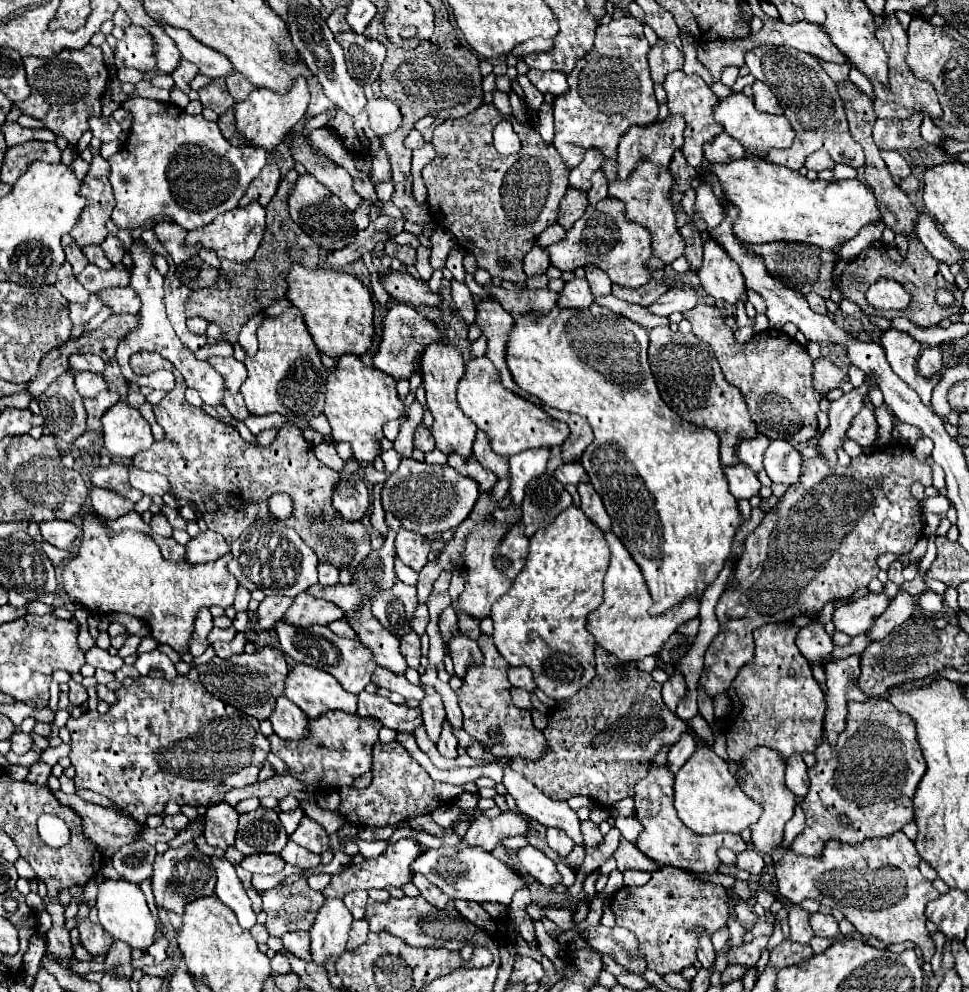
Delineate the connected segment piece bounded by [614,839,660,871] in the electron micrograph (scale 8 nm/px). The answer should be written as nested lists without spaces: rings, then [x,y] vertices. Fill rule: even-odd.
[[[620,839],[620,847],[614,853],[614,859],[618,861],[618,869],[626,871],[626,869],[640,869],[640,871],[660,871],[660,865],[656,861],[652,861],[650,857],[642,855],[636,845],[628,843],[626,839]]]

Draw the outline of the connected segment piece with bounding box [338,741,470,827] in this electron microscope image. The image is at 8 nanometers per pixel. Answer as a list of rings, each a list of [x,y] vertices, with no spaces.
[[[392,741],[388,745],[374,743],[372,749],[372,783],[366,789],[352,789],[342,787],[340,793],[340,815],[356,825],[370,825],[370,827],[386,827],[396,825],[400,821],[414,819],[418,815],[432,813],[438,805],[458,797],[464,791],[470,791],[470,785],[448,785],[448,783],[436,783],[430,779],[430,775],[406,753],[406,749]]]

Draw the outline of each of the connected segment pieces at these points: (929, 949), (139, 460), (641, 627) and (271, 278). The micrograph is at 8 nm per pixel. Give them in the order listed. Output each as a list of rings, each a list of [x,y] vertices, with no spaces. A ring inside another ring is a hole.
[[[898,831],[856,845],[832,839],[828,841],[828,847],[824,847],[820,859],[792,855],[792,851],[788,851],[780,865],[776,865],[776,879],[778,891],[788,903],[800,903],[806,897],[812,897],[826,907],[838,909],[860,933],[874,935],[882,939],[884,945],[910,941],[922,951],[924,961],[930,961],[936,949],[926,929],[924,907],[940,893],[922,877],[918,863],[920,855],[914,841]]]
[[[136,353],[130,358],[130,366],[137,375],[168,369],[176,378],[174,389],[166,393],[166,397],[154,407],[156,421],[166,431],[166,443],[152,445],[148,451],[136,455],[132,463],[138,469],[164,475],[170,481],[176,499],[196,501],[208,529],[218,531],[228,543],[242,535],[242,531],[250,525],[250,519],[272,519],[266,501],[272,493],[284,491],[294,499],[294,513],[282,523],[286,527],[294,527],[300,539],[304,539],[304,543],[318,555],[320,561],[328,561],[338,567],[348,565],[354,573],[356,565],[360,565],[372,551],[368,531],[364,529],[362,521],[344,523],[344,519],[340,519],[340,515],[332,511],[332,495],[336,491],[340,473],[324,467],[316,459],[312,445],[304,441],[302,431],[296,425],[282,427],[272,445],[254,447],[240,437],[236,427],[220,423],[218,419],[208,417],[200,407],[190,405],[184,397],[186,383],[181,373],[158,353]],[[168,435],[172,435],[172,439],[168,439]],[[226,495],[238,495],[244,501],[244,507],[232,509],[226,503]],[[204,497],[216,499],[218,509],[208,511]],[[254,497],[258,497],[260,501],[254,501]]]
[[[612,531],[604,533],[604,537],[612,553],[610,565],[604,577],[604,601],[596,611],[588,615],[586,627],[596,637],[596,643],[600,643],[608,653],[616,655],[620,661],[638,661],[646,655],[656,655],[662,643],[676,631],[678,625],[698,617],[700,599],[686,597],[680,605],[664,611],[662,615],[650,615],[648,609],[654,603],[640,565],[632,559],[628,549],[620,543],[620,539]]]
[[[292,167],[286,173],[286,177],[280,181],[280,187],[278,187],[274,199],[268,203],[268,207],[266,207],[266,231],[264,231],[264,237],[262,237],[262,243],[260,243],[256,255],[248,263],[222,261],[222,267],[218,271],[218,279],[214,285],[200,287],[200,289],[194,289],[190,293],[190,289],[184,287],[180,283],[180,279],[176,277],[174,261],[172,259],[168,261],[170,271],[164,277],[166,313],[168,313],[170,325],[176,331],[178,339],[192,353],[202,349],[208,343],[208,337],[206,335],[200,337],[200,335],[190,333],[186,327],[186,317],[200,315],[208,321],[216,321],[224,331],[224,339],[228,343],[234,343],[238,339],[238,331],[248,323],[248,319],[272,303],[272,295],[286,295],[286,287],[288,287],[286,277],[288,277],[290,267],[294,267],[294,265],[318,267],[318,261],[320,261],[318,245],[310,243],[310,237],[292,221],[292,217],[288,213],[288,195],[292,193],[296,179],[298,179],[298,171],[294,171],[294,167]],[[184,307],[186,307],[186,315],[184,315]]]

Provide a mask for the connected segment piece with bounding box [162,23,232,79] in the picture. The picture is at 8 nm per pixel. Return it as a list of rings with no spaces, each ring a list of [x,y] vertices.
[[[162,23],[162,27],[174,39],[180,55],[186,61],[194,63],[200,69],[200,73],[204,73],[210,79],[214,79],[214,77],[226,77],[228,71],[232,71],[232,63],[222,53],[206,47],[204,43],[200,43],[198,39],[194,39],[192,35],[188,35],[188,31],[170,27],[166,23]]]

